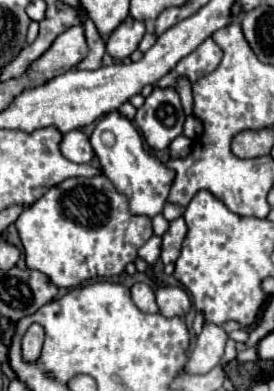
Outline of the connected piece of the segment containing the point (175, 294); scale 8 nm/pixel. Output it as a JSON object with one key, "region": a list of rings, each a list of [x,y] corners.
{"region":[[[160,286],[156,288],[154,294],[156,294],[160,314],[166,318],[172,318],[172,316],[184,318],[192,306],[186,290],[180,286]]]}

